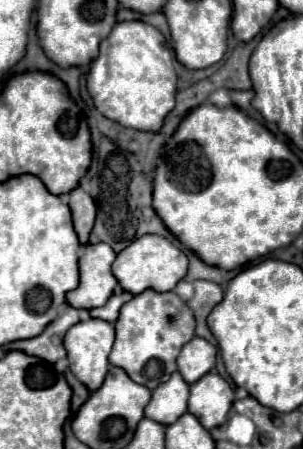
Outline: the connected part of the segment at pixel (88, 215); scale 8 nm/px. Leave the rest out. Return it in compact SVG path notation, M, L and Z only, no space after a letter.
M80 186L74 188L68 196L70 196L70 210L72 210L72 220L74 220L74 230L78 234L78 240L80 244L88 244L88 236L96 218L94 200Z

